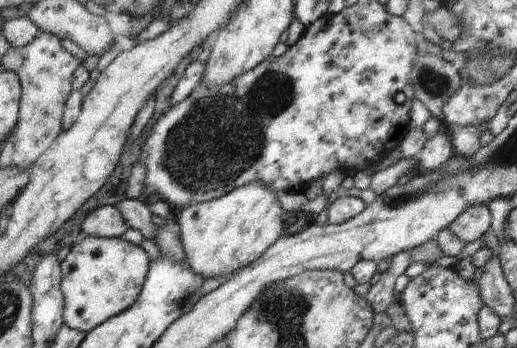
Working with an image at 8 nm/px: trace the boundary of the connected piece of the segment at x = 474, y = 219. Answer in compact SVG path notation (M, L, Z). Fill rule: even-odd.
M487 205L472 206L463 211L449 226L449 232L459 240L475 242L477 238L489 235L492 218Z

